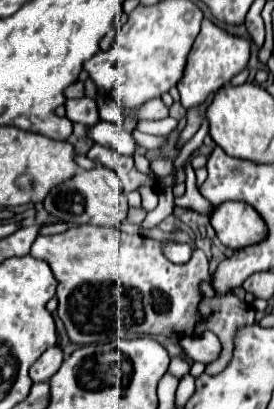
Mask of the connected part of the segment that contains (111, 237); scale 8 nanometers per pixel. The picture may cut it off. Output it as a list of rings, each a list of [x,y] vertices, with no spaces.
[[[80,225],[76,229],[68,229],[60,235],[40,235],[32,247],[30,255],[40,261],[46,261],[58,281],[58,317],[62,319],[70,341],[78,345],[102,343],[112,339],[134,339],[142,335],[164,335],[164,337],[186,337],[200,335],[204,331],[212,331],[220,343],[222,351],[218,359],[212,363],[212,375],[220,373],[230,361],[230,353],[234,349],[234,333],[242,325],[252,325],[254,307],[240,301],[234,293],[220,295],[216,293],[212,299],[204,297],[200,291],[200,283],[212,283],[209,271],[209,260],[201,250],[196,250],[188,263],[176,265],[162,255],[160,241],[146,239],[140,235],[124,233],[110,227],[92,227]]]

